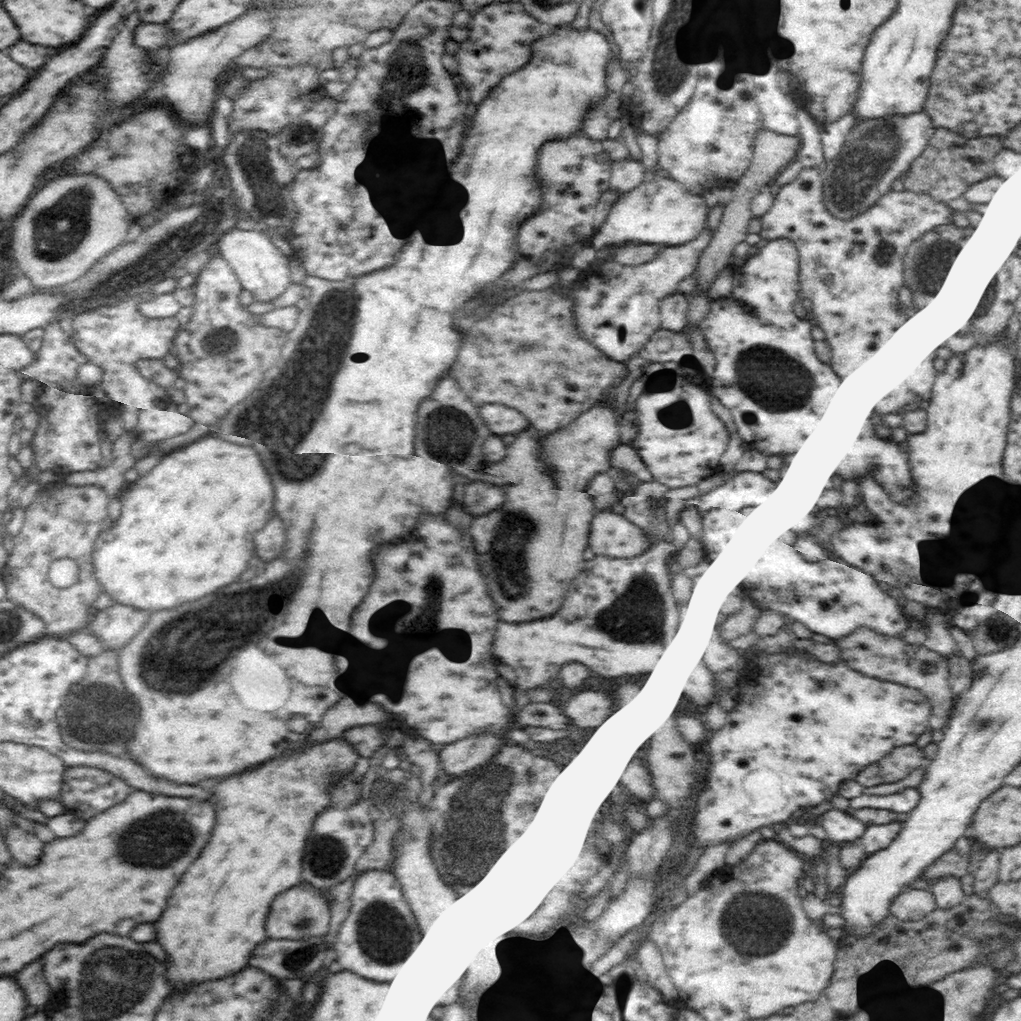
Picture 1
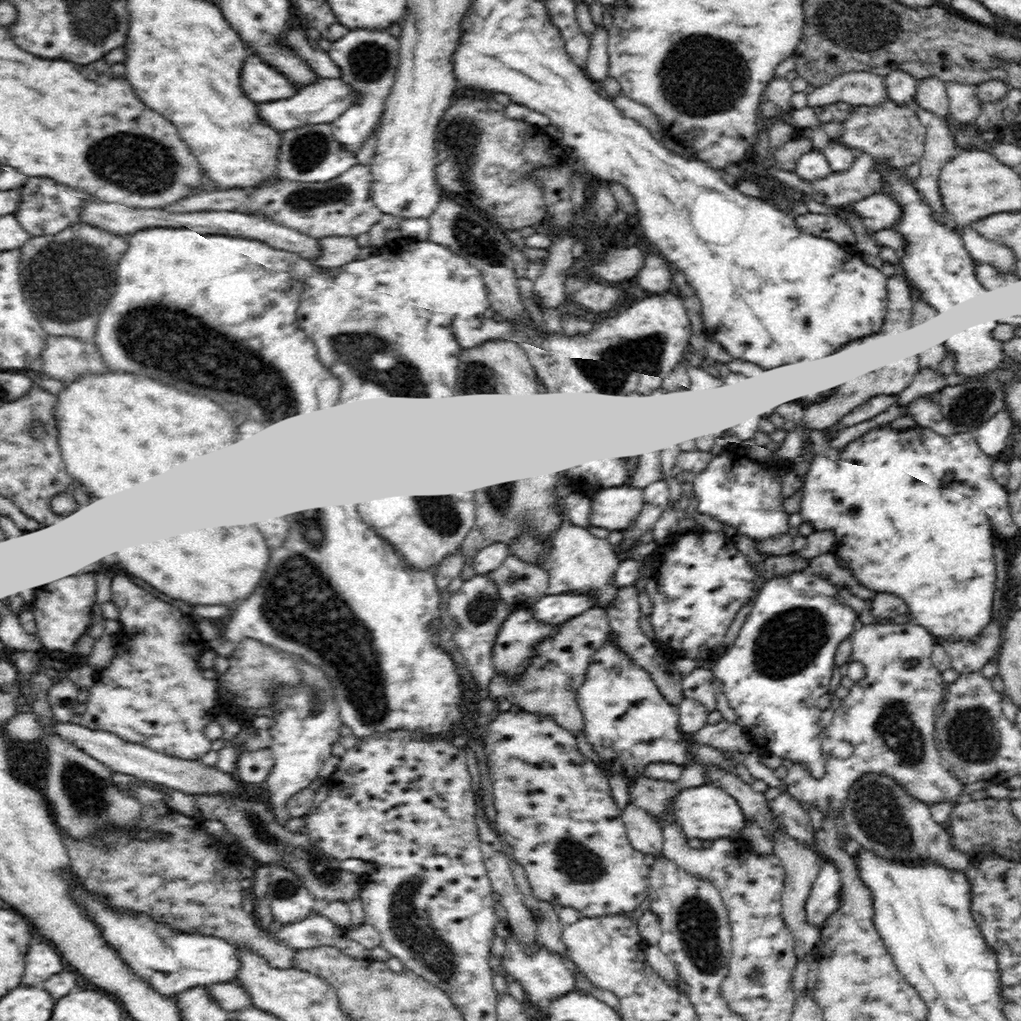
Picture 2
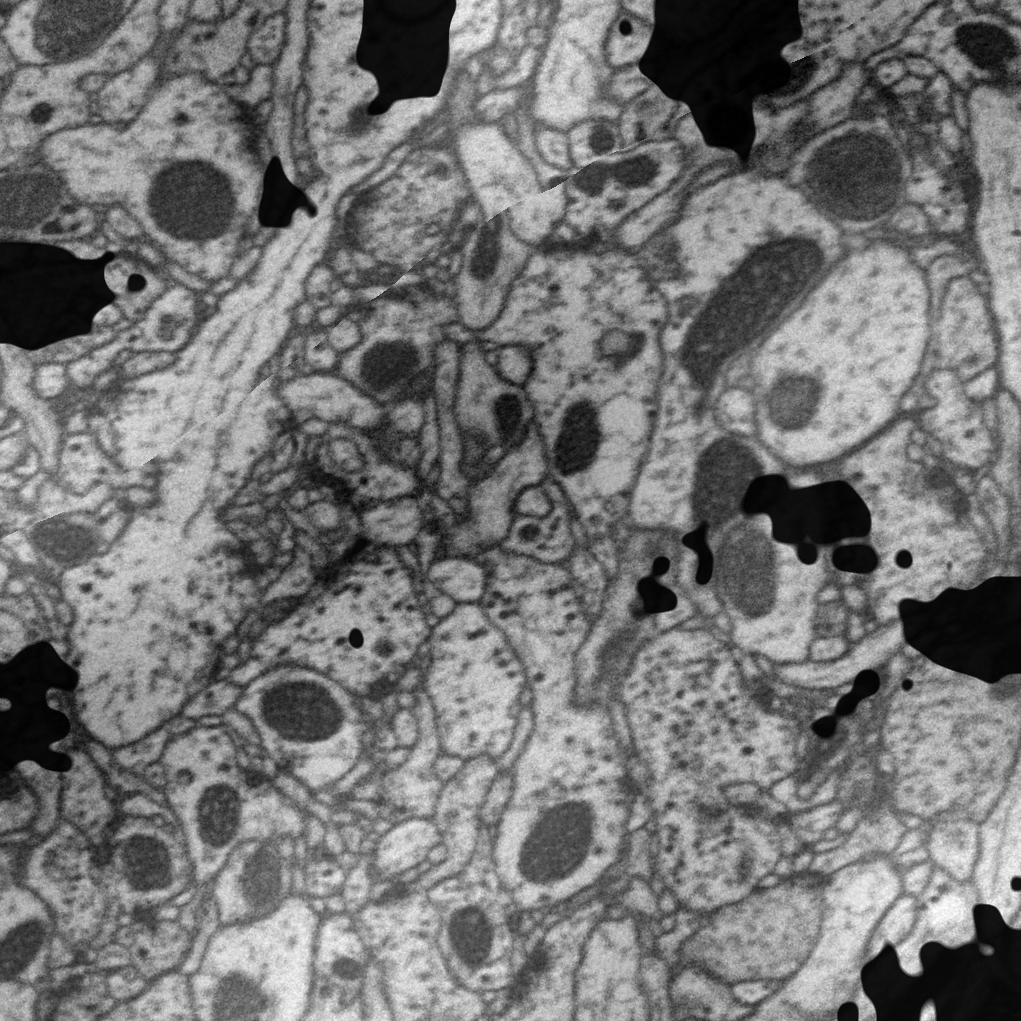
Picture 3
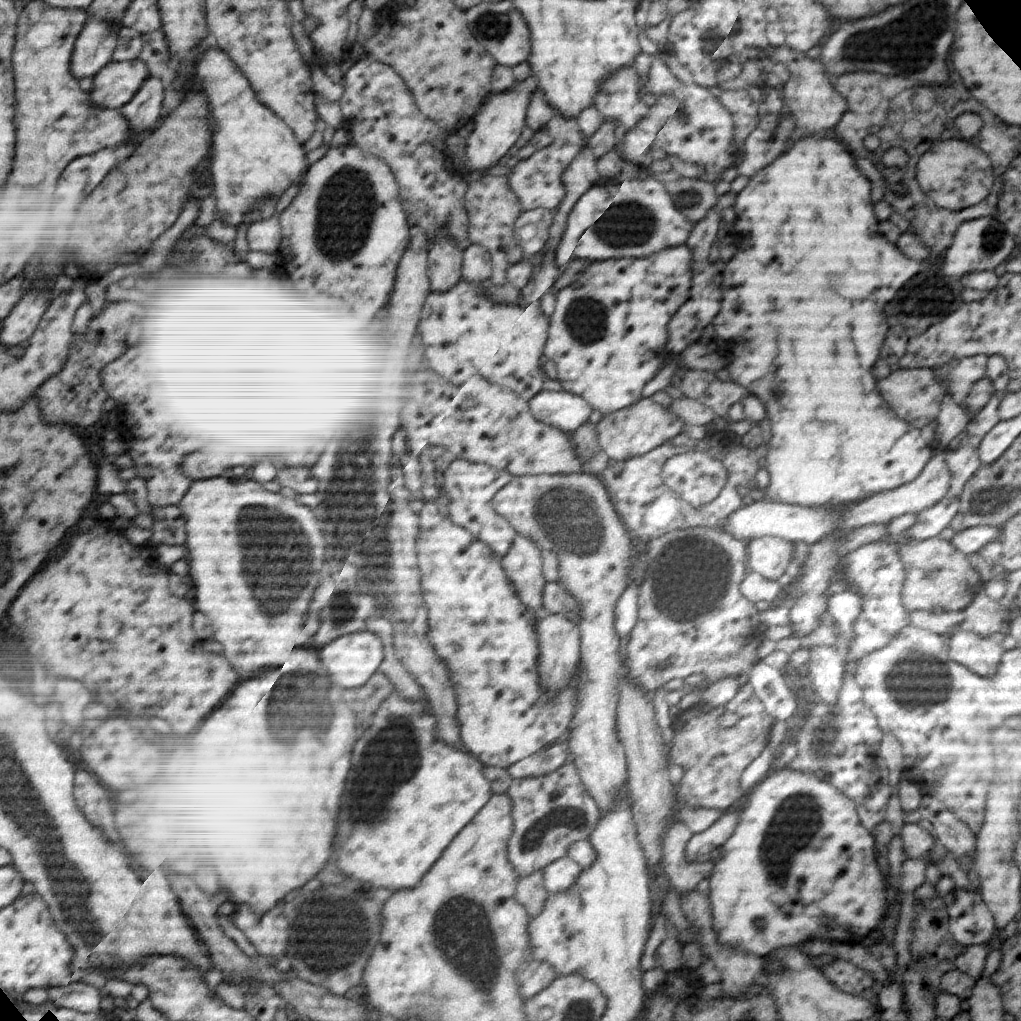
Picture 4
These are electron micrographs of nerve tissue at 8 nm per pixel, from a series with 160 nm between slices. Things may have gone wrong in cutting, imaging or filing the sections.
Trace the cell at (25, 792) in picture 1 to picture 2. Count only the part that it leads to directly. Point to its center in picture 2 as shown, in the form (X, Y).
(6, 231)

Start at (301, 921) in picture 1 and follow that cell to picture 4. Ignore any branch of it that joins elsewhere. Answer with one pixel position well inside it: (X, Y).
(572, 1003)

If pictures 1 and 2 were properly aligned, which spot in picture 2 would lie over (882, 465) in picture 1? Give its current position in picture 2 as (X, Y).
(871, 563)

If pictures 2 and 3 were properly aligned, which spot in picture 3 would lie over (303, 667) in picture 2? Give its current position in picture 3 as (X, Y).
(754, 556)

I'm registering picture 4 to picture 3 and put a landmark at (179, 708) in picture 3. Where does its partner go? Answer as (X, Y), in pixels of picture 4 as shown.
(758, 182)

